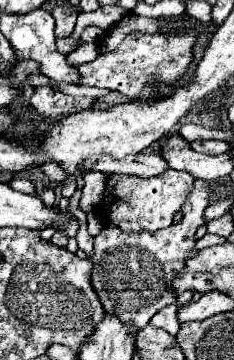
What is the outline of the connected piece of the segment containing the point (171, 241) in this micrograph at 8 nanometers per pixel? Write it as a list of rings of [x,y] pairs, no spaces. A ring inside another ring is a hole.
[[[196,180],[196,190],[188,196],[188,202],[182,206],[182,222],[172,224],[168,228],[150,232],[124,232],[118,226],[108,224],[94,238],[94,254],[92,254],[92,286],[98,294],[106,312],[112,312],[124,324],[132,324],[138,330],[146,328],[150,318],[160,312],[164,306],[176,302],[178,294],[172,288],[172,280],[180,276],[186,260],[196,250],[196,228],[204,224],[204,208],[210,204],[212,186],[206,180]],[[132,278],[138,278],[132,284]]]

